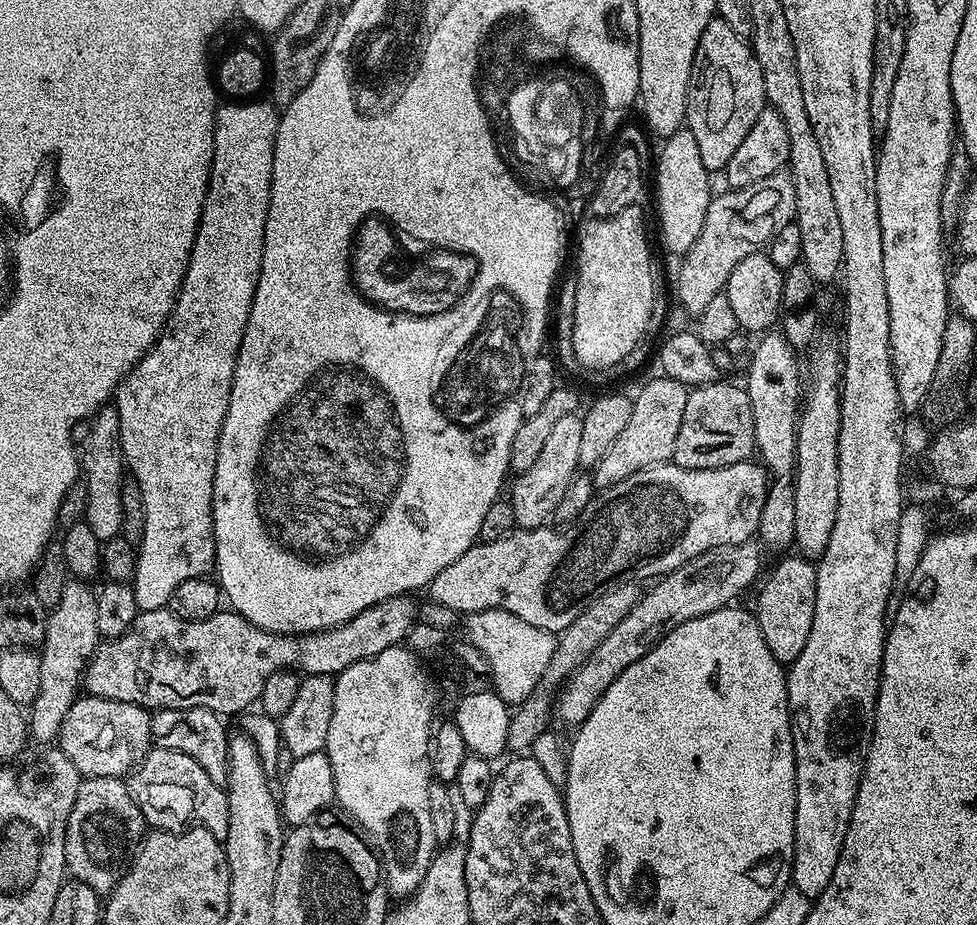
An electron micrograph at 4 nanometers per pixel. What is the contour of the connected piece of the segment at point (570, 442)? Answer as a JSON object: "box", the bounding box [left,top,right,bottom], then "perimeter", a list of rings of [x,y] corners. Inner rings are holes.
{"box":[510,415,582,528],"perimeter":[[[579,415],[563,416],[552,429],[548,441],[534,461],[530,470],[519,473],[512,484],[510,499],[514,506],[516,528],[543,528],[552,520],[558,502],[562,502],[562,494],[566,494],[566,486],[578,474],[580,468],[580,447],[582,443],[582,419]]]}

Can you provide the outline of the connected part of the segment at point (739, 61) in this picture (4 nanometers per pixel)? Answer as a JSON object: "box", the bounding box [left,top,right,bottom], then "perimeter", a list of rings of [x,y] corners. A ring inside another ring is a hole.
{"box":[686,18,765,174],"perimeter":[[[713,18],[700,39],[692,71],[686,127],[694,134],[694,142],[698,142],[702,166],[706,166],[709,174],[723,173],[754,122],[765,111],[762,70],[749,41],[741,33],[730,30],[726,21]]]}

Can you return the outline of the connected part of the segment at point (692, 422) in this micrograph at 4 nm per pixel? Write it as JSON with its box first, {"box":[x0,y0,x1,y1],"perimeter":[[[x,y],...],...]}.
{"box":[672,384,756,468],"perimeter":[[[698,384],[686,398],[686,414],[678,429],[678,442],[672,460],[683,468],[721,468],[742,462],[753,455],[756,447],[752,402],[747,391],[736,384]]]}

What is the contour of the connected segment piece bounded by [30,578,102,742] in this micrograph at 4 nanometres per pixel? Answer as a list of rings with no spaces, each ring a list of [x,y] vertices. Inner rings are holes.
[[[69,579],[62,590],[62,602],[49,611],[44,642],[38,652],[42,683],[38,686],[38,698],[34,698],[30,706],[30,736],[33,741],[52,742],[59,737],[70,706],[81,695],[84,667],[102,639],[98,630],[96,592],[90,585],[83,579]]]

